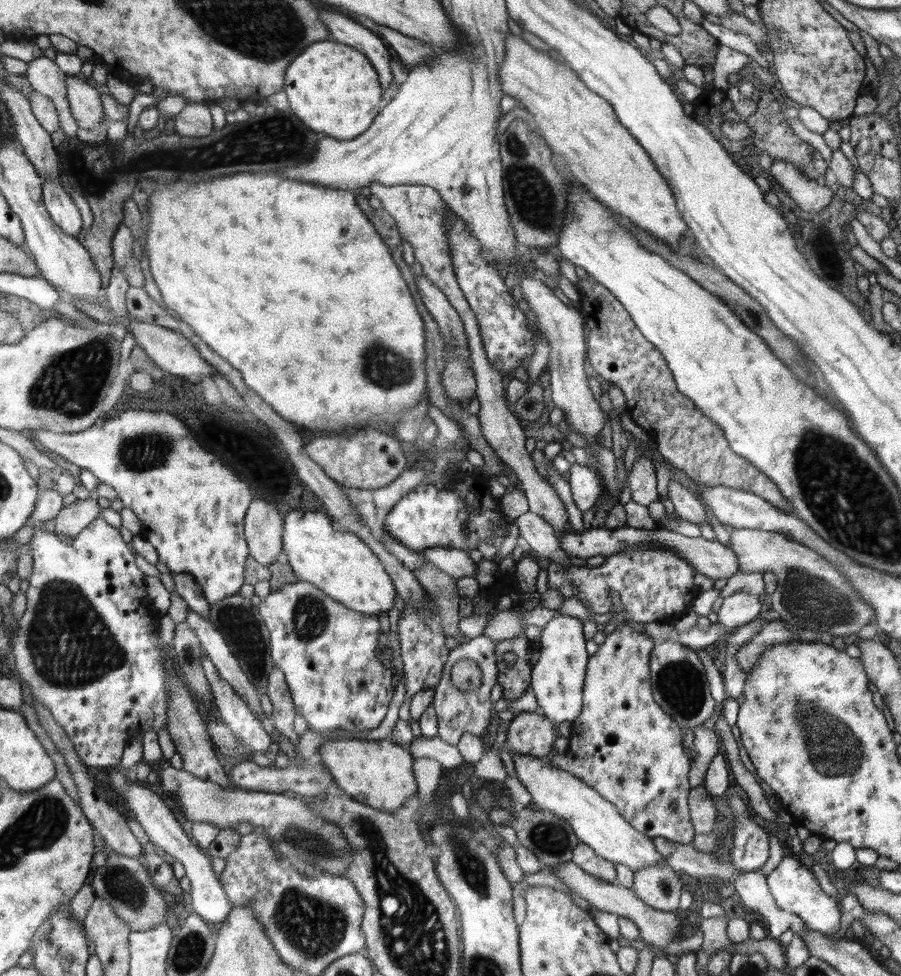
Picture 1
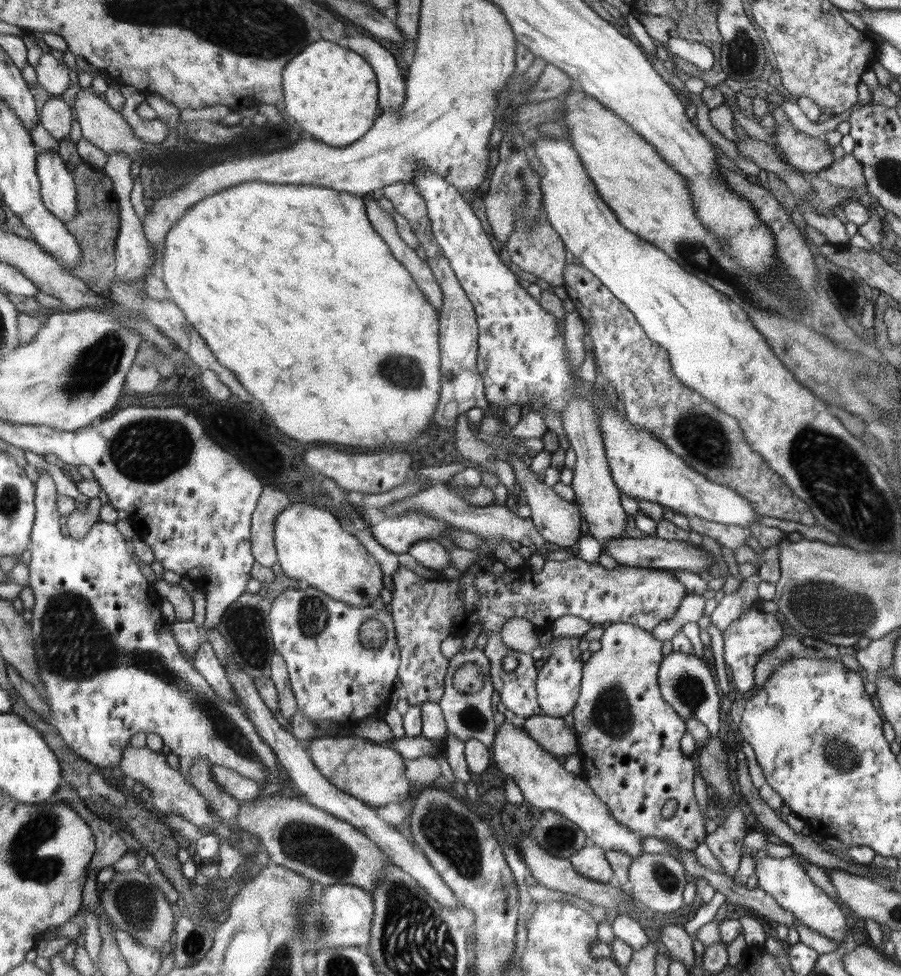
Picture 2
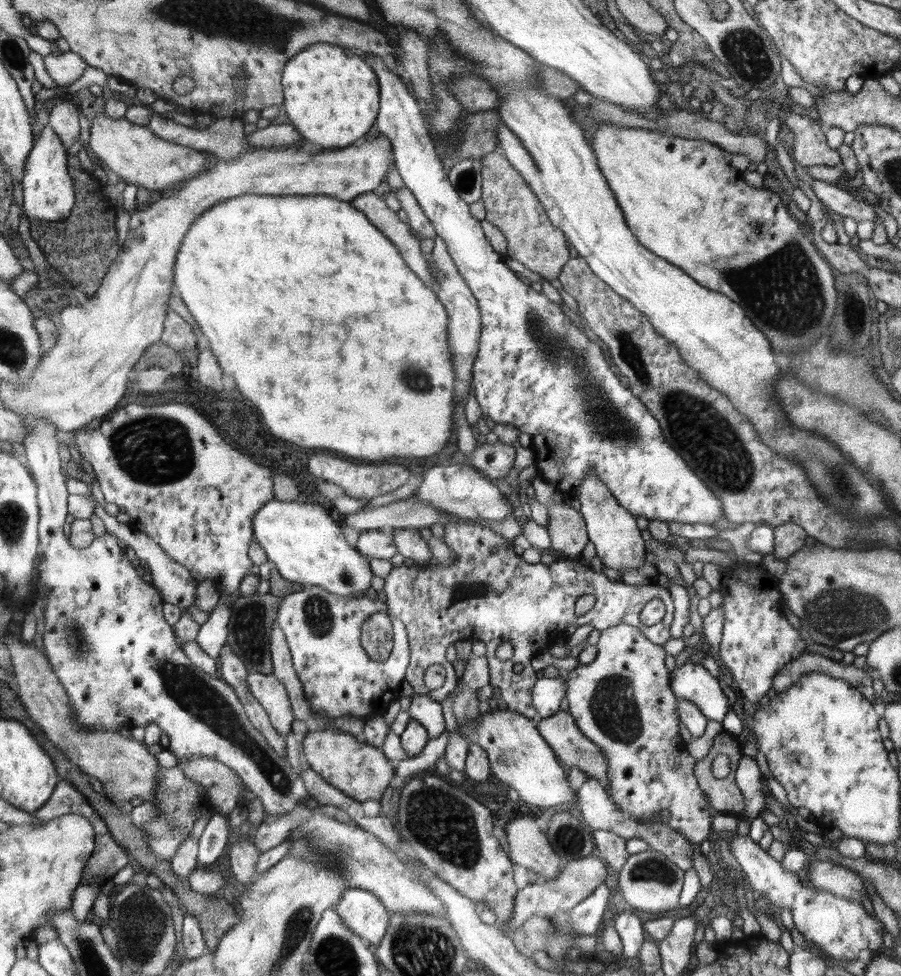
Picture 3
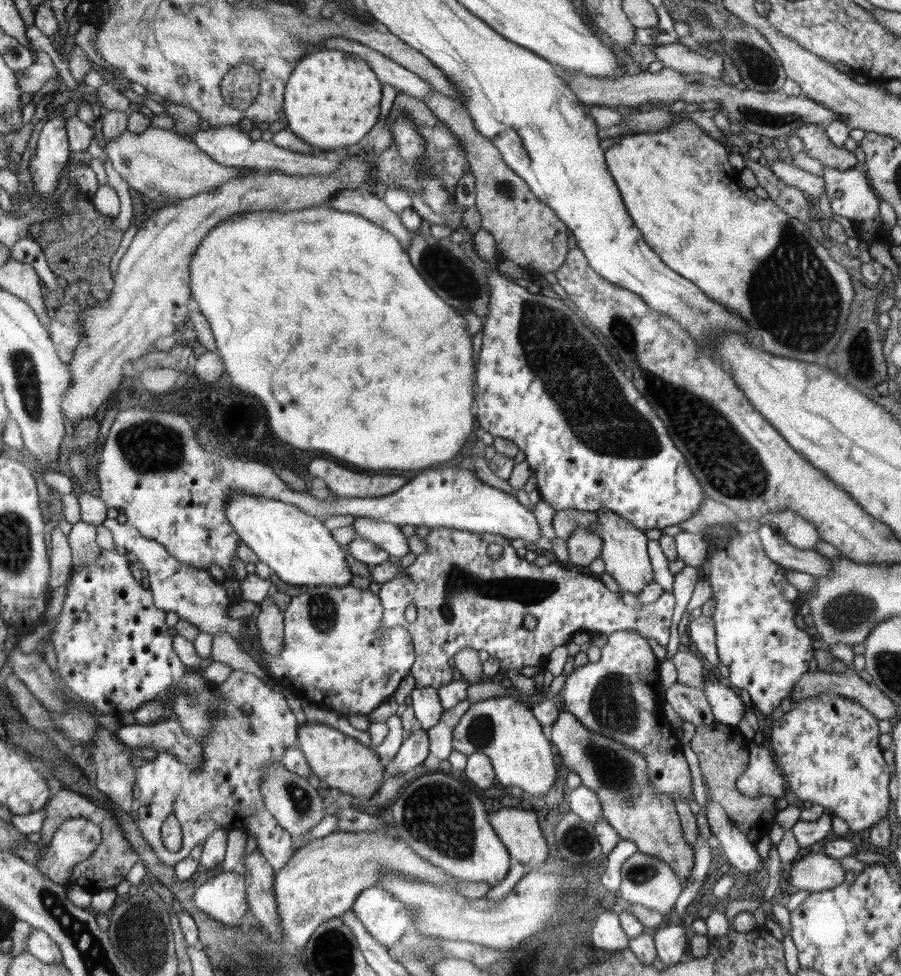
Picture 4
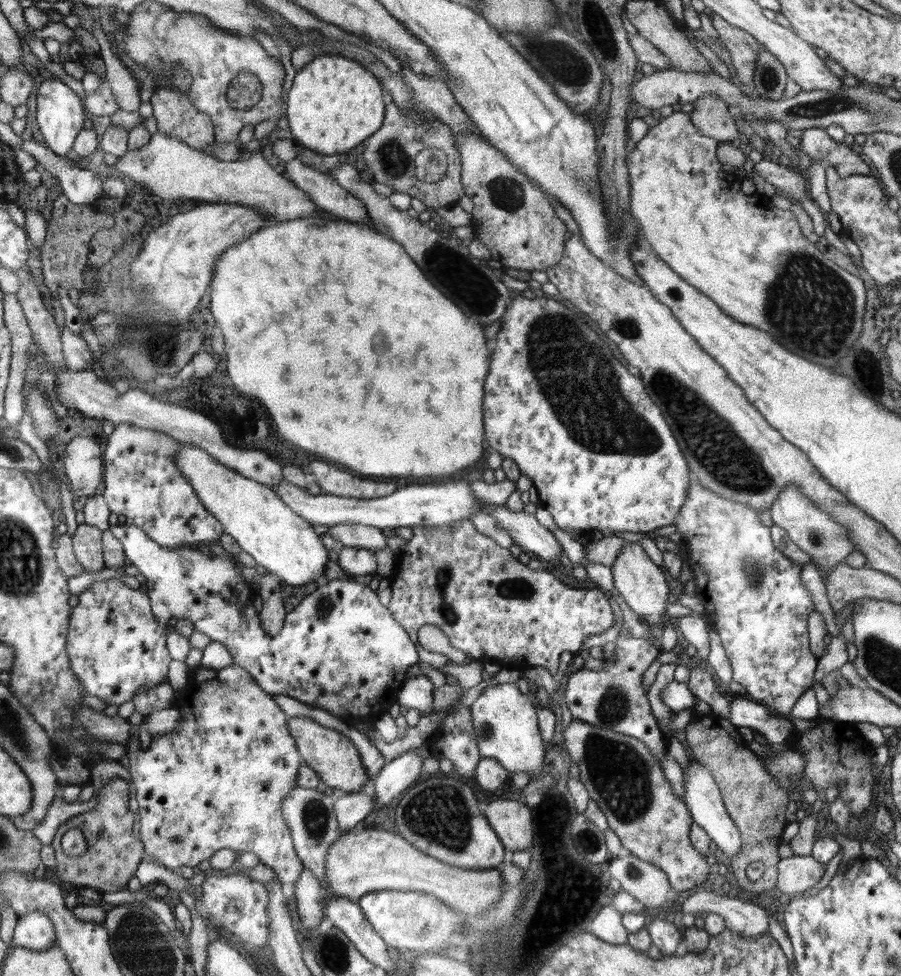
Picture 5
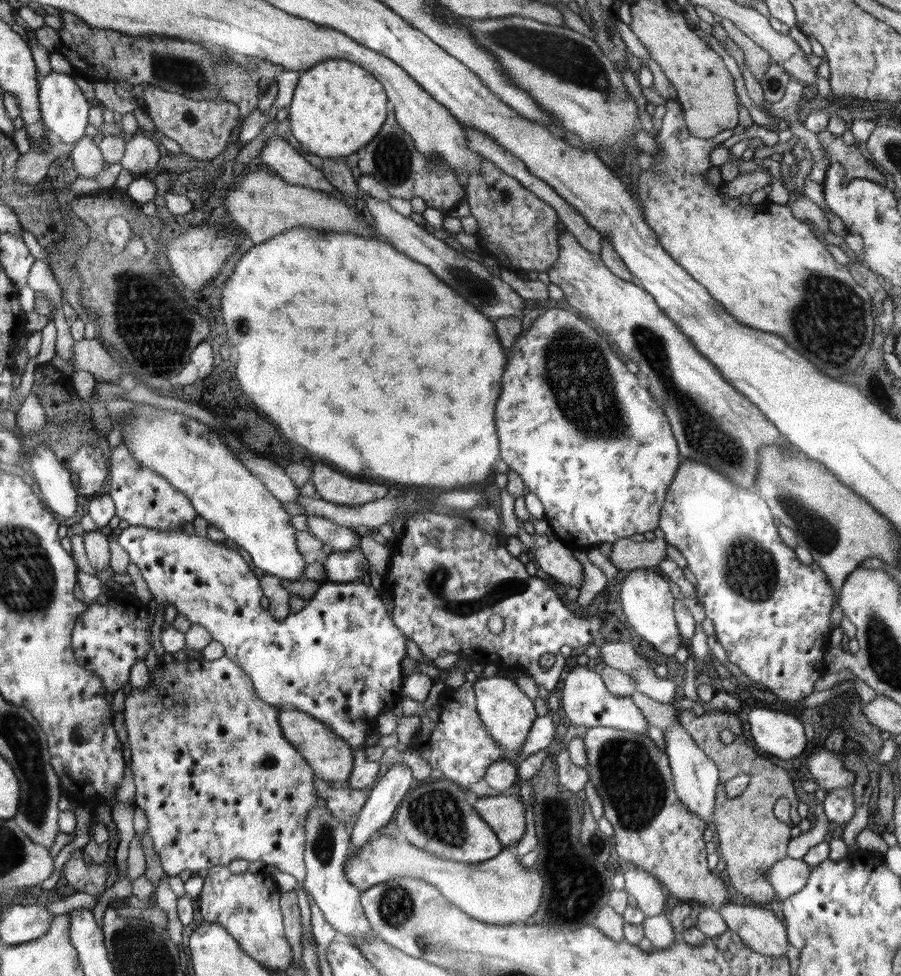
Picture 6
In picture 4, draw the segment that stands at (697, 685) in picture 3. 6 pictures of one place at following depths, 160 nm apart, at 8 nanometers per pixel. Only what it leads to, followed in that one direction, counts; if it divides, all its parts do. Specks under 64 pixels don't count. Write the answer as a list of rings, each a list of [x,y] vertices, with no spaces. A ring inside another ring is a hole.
[[[705,680],[702,692],[710,703],[715,722],[726,726],[736,727],[746,712],[744,702],[739,694],[735,694],[730,686],[722,685],[719,681],[712,683]]]

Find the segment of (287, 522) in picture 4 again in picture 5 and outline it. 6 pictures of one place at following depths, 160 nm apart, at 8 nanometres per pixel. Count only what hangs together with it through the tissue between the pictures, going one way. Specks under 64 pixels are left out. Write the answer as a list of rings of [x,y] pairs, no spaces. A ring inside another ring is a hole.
[[[184,444],[182,452],[178,452],[176,467],[182,477],[188,479],[204,508],[222,523],[223,532],[234,538],[240,549],[252,556],[266,572],[290,586],[326,581],[324,568],[330,558],[320,535],[270,488],[218,464],[210,454],[190,444]]]

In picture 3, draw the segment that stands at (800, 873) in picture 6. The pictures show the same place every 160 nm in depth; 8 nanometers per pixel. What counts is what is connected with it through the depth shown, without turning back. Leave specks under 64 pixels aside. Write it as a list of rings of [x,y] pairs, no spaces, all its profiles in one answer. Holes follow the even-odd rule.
[[[812,862],[808,867],[808,878],[812,886],[832,892],[834,896],[846,897],[846,900],[854,900],[861,905],[864,897],[868,897],[862,876],[833,862]]]

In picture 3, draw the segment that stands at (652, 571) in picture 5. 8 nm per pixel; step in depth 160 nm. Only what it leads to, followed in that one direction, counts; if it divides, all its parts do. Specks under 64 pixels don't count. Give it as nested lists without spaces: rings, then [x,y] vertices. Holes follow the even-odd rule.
[[[591,470],[584,475],[584,481],[582,481],[577,495],[589,540],[596,547],[596,556],[600,558],[604,566],[614,568],[614,570],[642,567],[648,553],[644,546],[646,537],[638,529],[636,517],[622,508],[621,504],[618,504],[608,487]]]

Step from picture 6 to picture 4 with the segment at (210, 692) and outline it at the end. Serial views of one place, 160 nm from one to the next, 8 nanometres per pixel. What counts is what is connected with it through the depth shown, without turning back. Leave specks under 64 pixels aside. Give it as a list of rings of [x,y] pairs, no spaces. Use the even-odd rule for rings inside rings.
[[[233,670],[225,681],[215,683],[215,690],[225,698],[225,703],[223,704],[224,708],[214,716],[214,720],[211,720],[211,731],[201,742],[203,754],[201,770],[193,771],[190,767],[182,764],[177,756],[172,756],[169,752],[159,752],[155,759],[146,760],[142,766],[135,768],[136,786],[140,790],[140,796],[138,796],[140,807],[137,810],[138,819],[135,820],[135,824],[143,839],[150,844],[155,855],[164,864],[173,867],[177,862],[188,858],[194,846],[203,846],[208,836],[219,828],[226,832],[237,828],[246,832],[248,836],[255,836],[259,851],[275,872],[282,870],[295,853],[291,834],[284,830],[278,821],[267,812],[261,793],[263,766],[271,760],[281,763],[285,748],[294,747],[297,744],[299,724],[280,691],[282,689],[284,686],[278,682],[275,682],[274,689],[272,689],[261,678],[250,672]],[[170,814],[174,814],[180,822],[183,836],[182,847],[174,853],[170,853],[164,847],[162,837],[160,837],[160,827]]]

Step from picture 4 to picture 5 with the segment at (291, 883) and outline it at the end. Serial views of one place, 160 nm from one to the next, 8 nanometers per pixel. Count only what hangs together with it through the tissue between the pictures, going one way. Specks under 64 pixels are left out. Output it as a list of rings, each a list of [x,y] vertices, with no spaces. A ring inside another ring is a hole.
[[[364,830],[358,834],[341,833],[327,852],[323,878],[316,878],[303,866],[295,884],[294,899],[302,931],[313,933],[325,919],[326,897],[346,897],[352,904],[357,904],[362,896],[373,891],[424,892],[436,896],[452,910],[474,917],[498,903],[503,886],[499,868],[472,870],[455,867],[419,851],[402,835],[388,830]]]

